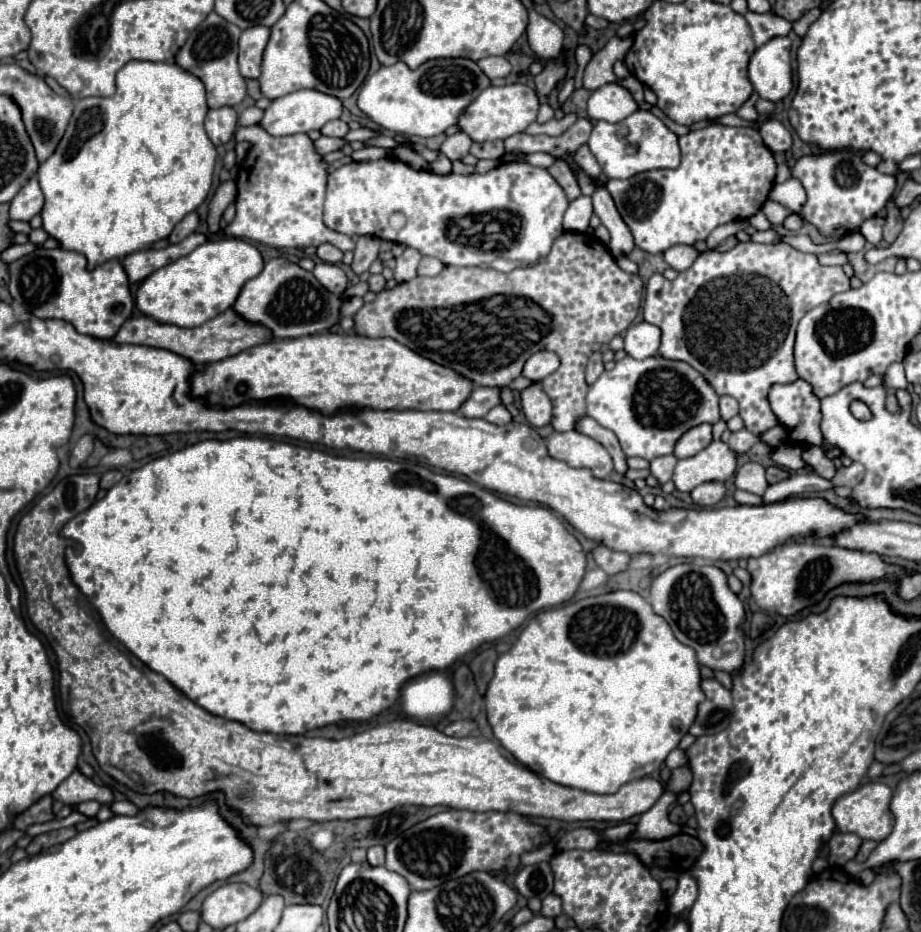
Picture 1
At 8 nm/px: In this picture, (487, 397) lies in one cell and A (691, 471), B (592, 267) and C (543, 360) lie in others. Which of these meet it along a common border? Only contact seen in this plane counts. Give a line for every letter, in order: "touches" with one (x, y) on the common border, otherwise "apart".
A: apart
B: touches (488, 386)
C: apart

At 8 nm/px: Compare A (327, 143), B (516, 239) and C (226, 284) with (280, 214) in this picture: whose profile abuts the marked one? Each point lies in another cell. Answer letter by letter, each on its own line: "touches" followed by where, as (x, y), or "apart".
A: touches (316, 150)
B: touches (323, 211)
C: touches (245, 239)

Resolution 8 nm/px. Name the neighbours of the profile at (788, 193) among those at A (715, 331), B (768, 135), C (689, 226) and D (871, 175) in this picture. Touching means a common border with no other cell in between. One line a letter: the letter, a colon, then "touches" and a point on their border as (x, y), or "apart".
A: apart
B: apart
C: touches (770, 191)
D: touches (804, 190)

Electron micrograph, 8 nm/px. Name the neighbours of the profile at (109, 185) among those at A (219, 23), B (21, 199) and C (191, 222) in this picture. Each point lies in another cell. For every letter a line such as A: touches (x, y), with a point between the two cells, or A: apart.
A: touches (198, 78)
B: touches (42, 193)
C: touches (178, 222)

